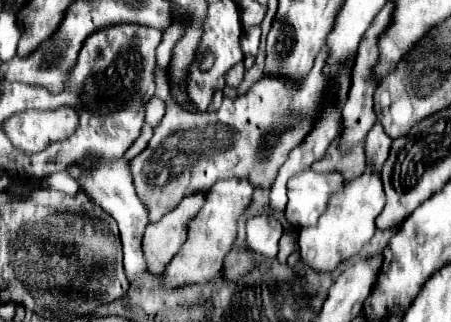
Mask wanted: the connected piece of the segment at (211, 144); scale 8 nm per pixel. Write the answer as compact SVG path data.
M327 46L315 58L305 80L263 74L245 94L235 100L225 98L217 112L191 112L167 102L167 112L149 146L131 160L135 192L149 210L149 224L171 212L181 198L207 192L217 180L247 178L257 188L269 188L287 154L303 142L315 126L315 102L323 90L323 62Z

